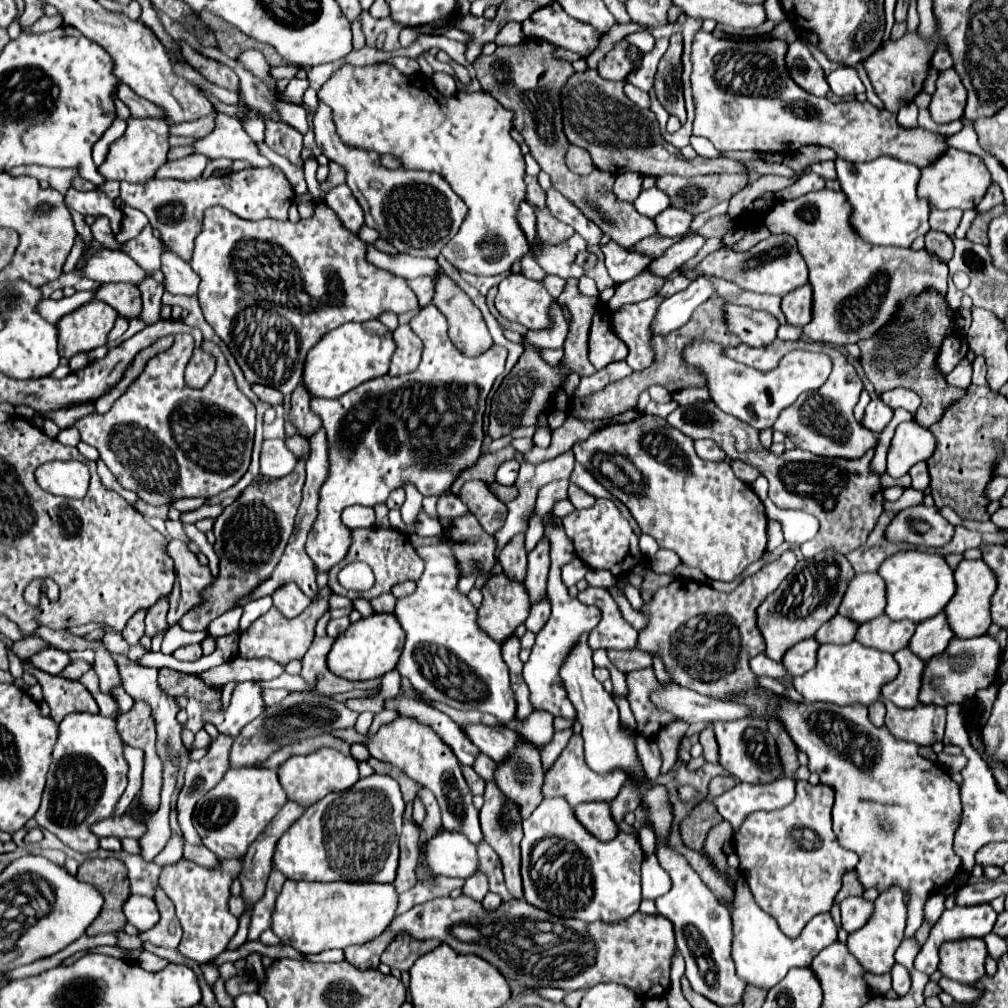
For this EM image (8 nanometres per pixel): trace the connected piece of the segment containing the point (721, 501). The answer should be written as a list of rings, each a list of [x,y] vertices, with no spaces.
[[[644,414],[644,416],[640,416],[638,420],[628,422],[628,424],[612,424],[612,426],[606,426],[606,428],[594,432],[586,442],[576,444],[572,452],[574,452],[576,460],[578,460],[586,470],[590,470],[592,476],[594,476],[604,488],[608,488],[610,494],[614,494],[624,506],[628,506],[628,510],[632,512],[632,516],[636,518],[636,522],[638,522],[638,526],[640,526],[640,530],[642,530],[644,534],[650,534],[650,536],[660,544],[660,548],[674,550],[686,566],[696,566],[696,568],[700,568],[710,580],[732,582],[732,580],[736,580],[736,578],[748,568],[748,564],[752,564],[754,560],[758,560],[758,558],[764,554],[764,550],[766,550],[766,526],[768,526],[768,518],[766,518],[766,510],[764,510],[764,504],[760,502],[760,498],[752,492],[752,488],[750,488],[748,484],[744,484],[742,480],[738,480],[738,478],[734,476],[730,464],[726,464],[726,462],[706,462],[706,460],[702,460],[702,458],[696,454],[696,450],[694,450],[694,440],[688,438],[688,436],[684,436],[680,430],[672,428],[670,424],[666,424],[664,418]]]

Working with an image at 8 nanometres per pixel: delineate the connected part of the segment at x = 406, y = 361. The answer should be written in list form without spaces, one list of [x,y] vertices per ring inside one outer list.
[[[398,326],[394,330],[394,338],[396,338],[398,348],[392,356],[388,374],[400,376],[400,374],[408,374],[416,370],[420,362],[420,354],[422,354],[422,340],[412,332],[410,326]]]

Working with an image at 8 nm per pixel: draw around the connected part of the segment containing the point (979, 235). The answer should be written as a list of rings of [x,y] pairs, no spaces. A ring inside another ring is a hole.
[[[998,205],[982,214],[982,216],[976,216],[976,220],[972,222],[970,230],[968,230],[968,240],[982,240],[984,246],[988,246],[988,224],[990,220],[994,220],[994,216],[1000,216],[1000,214],[1005,213],[1005,206]]]

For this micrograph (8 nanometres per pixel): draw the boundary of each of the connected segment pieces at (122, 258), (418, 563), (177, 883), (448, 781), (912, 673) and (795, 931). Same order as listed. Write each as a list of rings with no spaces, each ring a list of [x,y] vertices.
[[[102,248],[94,252],[90,258],[86,258],[82,268],[76,268],[82,272],[84,278],[96,280],[96,282],[132,282],[140,284],[146,276],[146,272],[126,254]]]
[[[372,526],[372,528],[354,528],[352,530],[352,544],[350,544],[350,550],[346,554],[346,558],[342,562],[338,562],[330,572],[328,572],[328,586],[332,592],[340,594],[340,596],[348,596],[352,598],[352,590],[344,590],[340,584],[338,584],[338,572],[350,564],[350,562],[366,562],[372,570],[374,570],[374,576],[376,576],[376,582],[370,590],[366,592],[360,592],[362,598],[370,600],[370,598],[376,598],[380,596],[382,592],[388,592],[394,584],[398,582],[406,582],[406,580],[418,580],[424,572],[424,562],[422,558],[416,554],[416,550],[410,546],[410,540],[406,534],[402,534],[400,530],[394,530],[394,528],[380,528],[380,526]]]
[[[244,856],[234,860],[220,860],[214,868],[206,868],[182,858],[176,864],[162,868],[158,884],[174,903],[176,916],[184,930],[178,950],[186,958],[192,958],[198,964],[206,964],[214,960],[218,954],[222,954],[232,936],[236,934],[238,920],[228,912],[228,898],[230,898],[230,884],[240,876],[242,862]]]
[[[398,716],[388,726],[382,726],[372,737],[368,734],[359,734],[354,727],[334,730],[332,734],[346,741],[349,745],[364,744],[374,758],[384,760],[384,762],[392,762],[394,766],[404,770],[412,780],[416,780],[420,786],[426,786],[428,790],[432,790],[438,804],[440,804],[440,810],[442,810],[444,828],[448,832],[462,832],[472,844],[482,842],[478,810],[472,804],[472,794],[470,794],[470,788],[460,772],[458,760],[452,754],[452,750],[446,744],[442,744],[442,740],[428,726],[422,726],[416,720],[406,718],[406,716]]]
[[[908,648],[898,650],[894,660],[900,664],[900,674],[882,688],[882,698],[900,708],[914,708],[918,704],[918,692],[926,664]]]
[[[798,782],[796,798],[790,806],[774,812],[754,812],[734,836],[740,872],[748,878],[758,906],[768,912],[790,938],[796,938],[812,916],[832,908],[842,886],[842,874],[858,864],[858,856],[844,850],[832,834],[832,804],[832,788]]]

